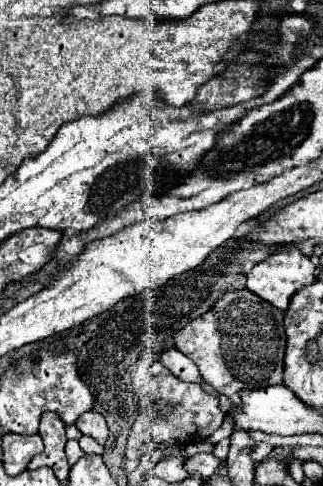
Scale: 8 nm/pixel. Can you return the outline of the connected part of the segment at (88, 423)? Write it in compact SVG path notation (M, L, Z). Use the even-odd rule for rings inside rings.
M88 410L84 412L78 420L76 420L76 426L78 430L84 434L84 436L92 436L96 438L98 442L106 442L108 438L108 428L106 428L106 420L102 414L94 412L94 410Z

